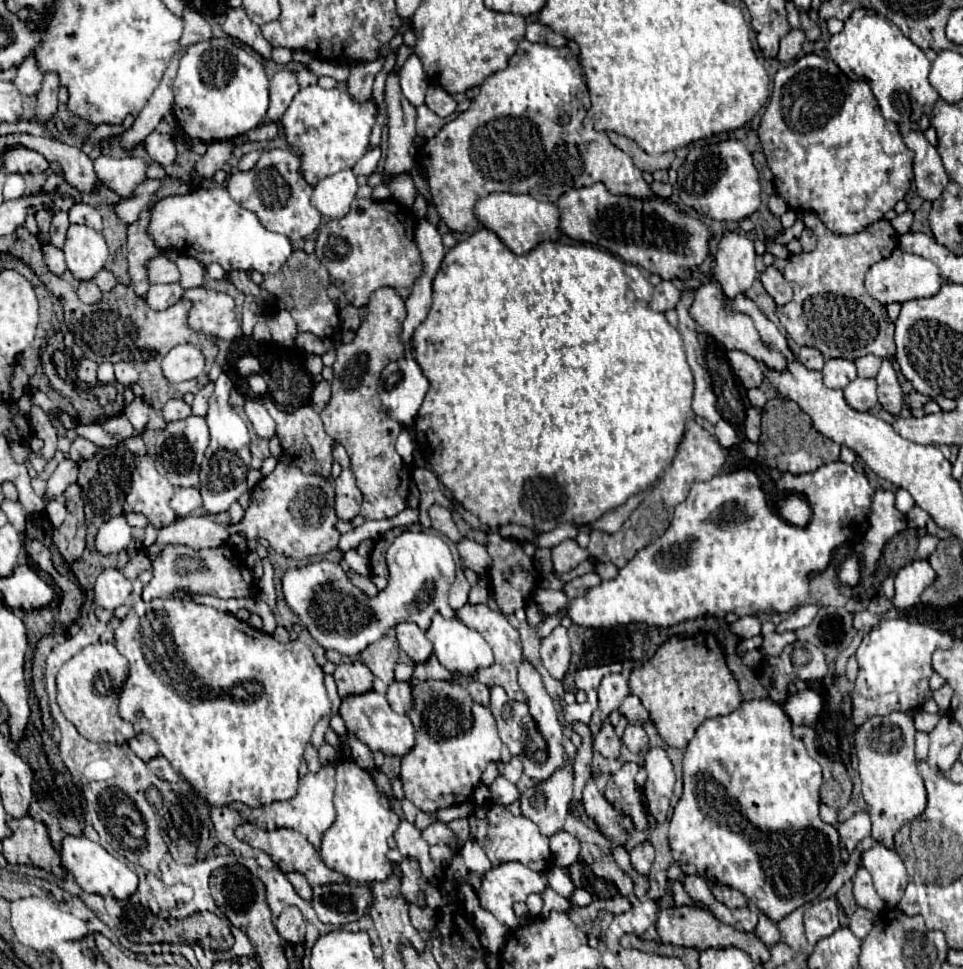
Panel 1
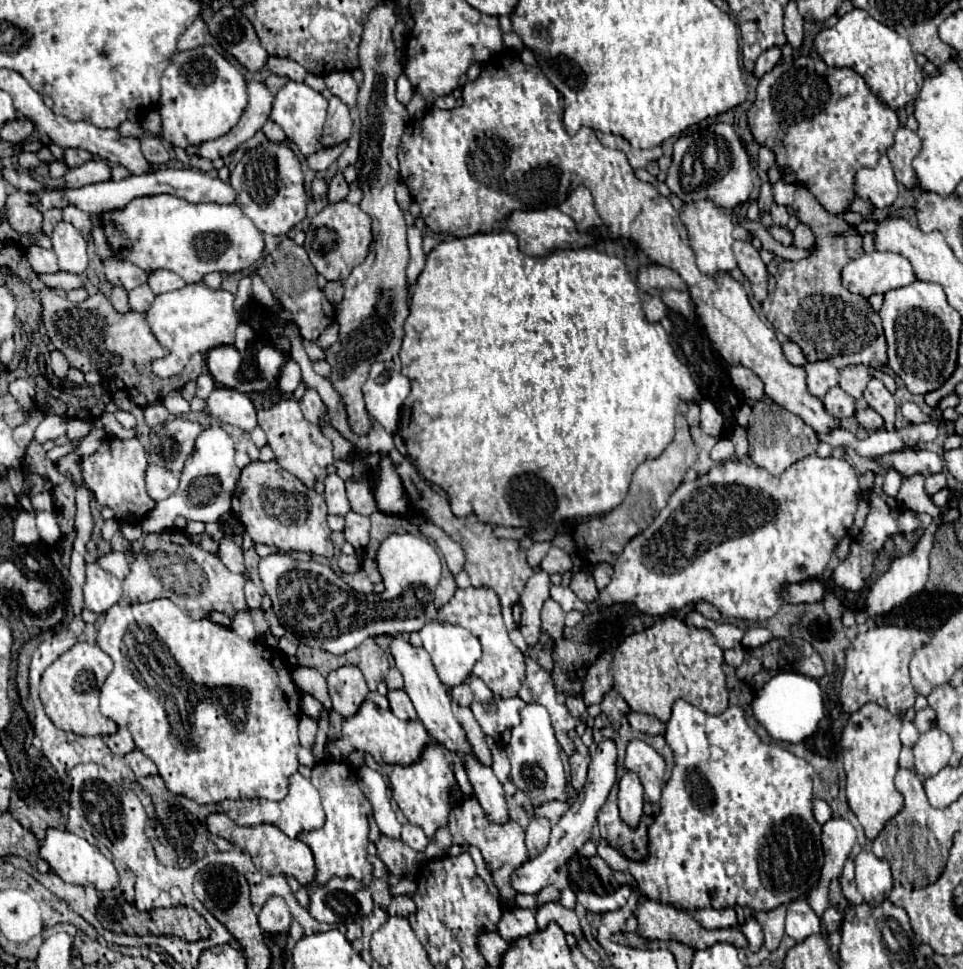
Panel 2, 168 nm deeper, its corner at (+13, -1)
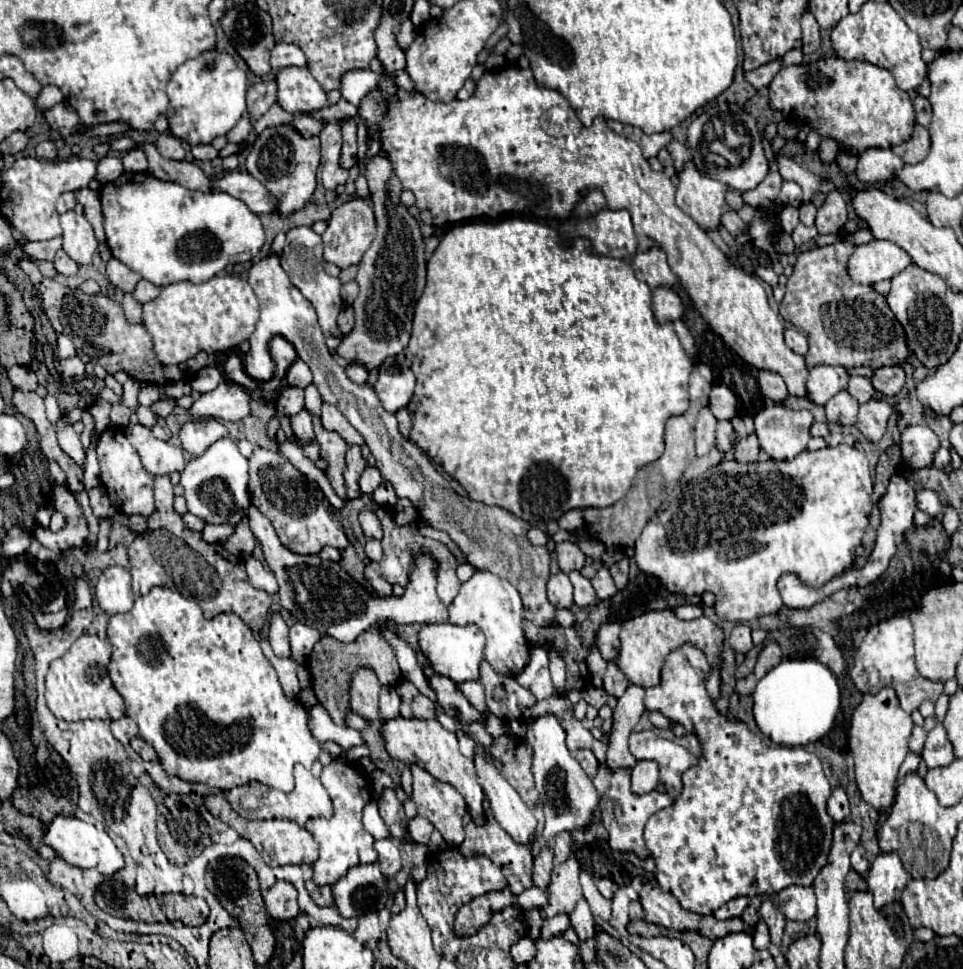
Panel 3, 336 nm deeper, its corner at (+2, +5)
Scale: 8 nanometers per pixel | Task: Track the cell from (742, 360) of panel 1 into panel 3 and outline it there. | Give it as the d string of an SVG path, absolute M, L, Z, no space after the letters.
M758 371L758 385L764 397L772 401L784 401L788 397L786 385L778 373L772 371Z

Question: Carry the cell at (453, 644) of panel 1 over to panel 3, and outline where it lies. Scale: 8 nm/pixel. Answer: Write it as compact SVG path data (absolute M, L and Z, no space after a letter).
M436 623L436 625L422 625L420 633L420 649L432 657L432 667L438 675L452 679L454 683L460 681L474 681L478 679L478 667L484 659L484 633L476 625L454 625L454 623Z

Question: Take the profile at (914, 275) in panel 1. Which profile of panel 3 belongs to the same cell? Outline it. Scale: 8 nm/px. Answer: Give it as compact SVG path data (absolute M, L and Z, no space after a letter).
M878 241L858 245L848 261L848 273L856 283L874 285L892 279L912 263L910 255L892 241Z

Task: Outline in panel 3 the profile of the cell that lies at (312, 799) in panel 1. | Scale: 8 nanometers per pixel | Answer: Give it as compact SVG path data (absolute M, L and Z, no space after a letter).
M296 765L294 777L296 777L296 787L292 793L282 793L278 789L272 789L272 787L266 787L266 785L260 785L254 781L254 783L228 791L226 799L232 805L232 809L238 815L242 815L244 819L290 819L290 821L296 821L300 827L304 827L304 823L312 817L326 817L326 819L332 817L332 813L334 813L332 799L330 799L328 791L324 789L324 785L320 783L320 779L316 779L302 765Z

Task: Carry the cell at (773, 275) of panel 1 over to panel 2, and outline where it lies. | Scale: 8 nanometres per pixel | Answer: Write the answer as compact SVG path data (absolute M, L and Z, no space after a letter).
M733 241L733 253L735 253L739 269L751 281L755 297L759 301L765 300L768 296L767 267L761 261L757 249L749 241Z

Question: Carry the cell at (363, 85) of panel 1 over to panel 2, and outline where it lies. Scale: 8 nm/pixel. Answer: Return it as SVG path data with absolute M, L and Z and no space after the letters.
M331 97L327 109L327 121L321 133L321 143L325 143L325 147L341 145L343 141L347 141L351 127L353 127L353 119L347 105L341 99Z

